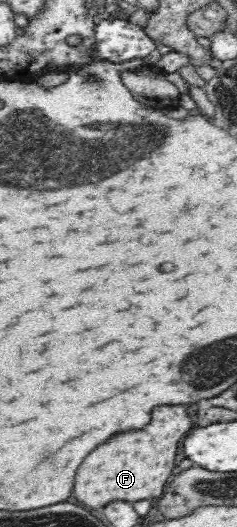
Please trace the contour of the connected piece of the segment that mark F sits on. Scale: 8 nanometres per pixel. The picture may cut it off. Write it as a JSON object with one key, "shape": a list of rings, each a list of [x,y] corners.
{"shape":[[[156,406],[148,426],[140,430],[128,430],[112,436],[104,446],[98,446],[82,462],[76,474],[74,498],[85,508],[100,511],[114,500],[136,502],[157,500],[164,494],[164,486],[172,476],[176,464],[176,452],[180,440],[192,428],[186,406]]]}

